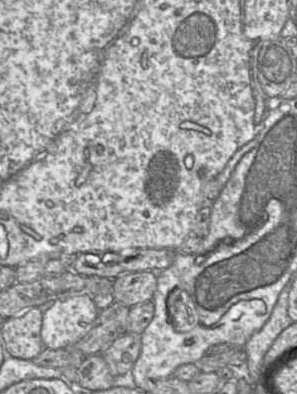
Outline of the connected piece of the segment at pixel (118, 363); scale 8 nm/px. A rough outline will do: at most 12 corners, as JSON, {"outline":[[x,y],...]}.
{"outline":[[126,332],[101,353],[117,378],[131,371],[141,334]]}

